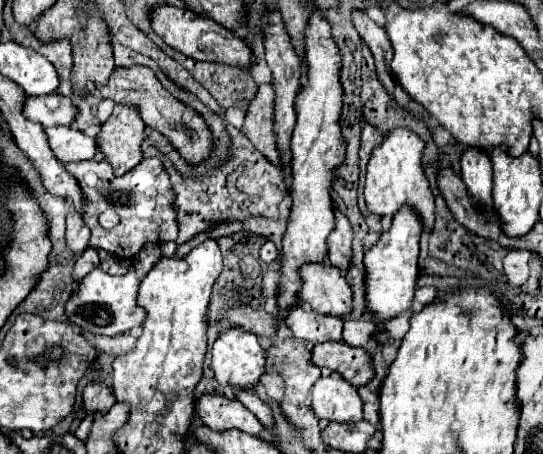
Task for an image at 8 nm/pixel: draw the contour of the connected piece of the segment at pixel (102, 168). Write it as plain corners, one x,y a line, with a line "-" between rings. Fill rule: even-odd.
158,157
144,159
132,171
122,177
112,173
112,165
108,161
80,161
68,163
66,169
76,177
80,189
84,191
84,223
92,229
90,245
96,249
104,249
118,259
134,259
138,251
146,243
162,245
166,241
176,241
178,221
174,213
174,189
170,177
-
106,209
112,209
120,215
120,223
106,231
98,223
98,215

